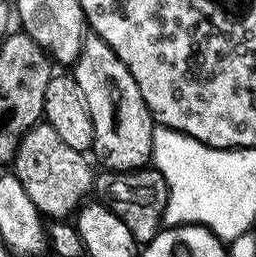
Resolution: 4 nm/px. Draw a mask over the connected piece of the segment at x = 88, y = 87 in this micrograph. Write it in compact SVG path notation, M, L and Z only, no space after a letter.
M87 33L82 39L80 56L72 63L72 73L76 84L80 84L80 92L84 92L88 116L92 116L93 157L98 157L101 165L108 170L143 169L154 153L156 123L124 60L120 60L120 56L116 56L116 52L100 40L100 36Z

